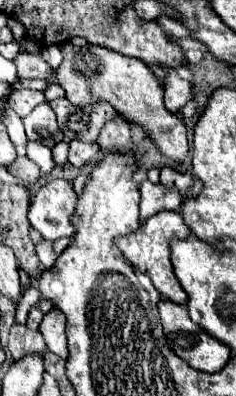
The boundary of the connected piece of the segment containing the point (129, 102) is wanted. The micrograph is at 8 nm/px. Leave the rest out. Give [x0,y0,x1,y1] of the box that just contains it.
[55,43,189,163]

